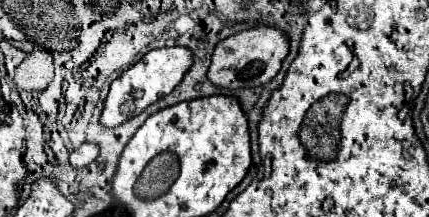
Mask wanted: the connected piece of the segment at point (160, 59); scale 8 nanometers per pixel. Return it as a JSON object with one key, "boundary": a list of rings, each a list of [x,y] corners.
{"boundary":[[[167,46],[147,52],[145,58],[141,58],[141,62],[133,64],[127,72],[123,72],[117,80],[113,80],[101,114],[101,124],[113,128],[141,114],[141,110],[145,110],[149,104],[157,102],[162,96],[167,96],[183,80],[191,64],[193,64],[193,52],[185,46]]]}

